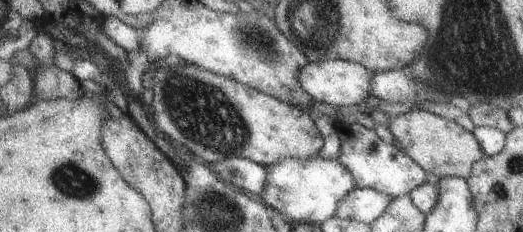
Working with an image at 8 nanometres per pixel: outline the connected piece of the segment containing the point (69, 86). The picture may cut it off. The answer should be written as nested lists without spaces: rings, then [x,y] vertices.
[[[56,65],[36,69],[36,101],[60,101],[60,99],[72,99],[80,101],[84,99],[80,79],[74,73],[62,71]]]

